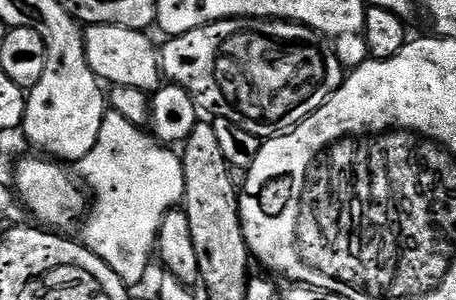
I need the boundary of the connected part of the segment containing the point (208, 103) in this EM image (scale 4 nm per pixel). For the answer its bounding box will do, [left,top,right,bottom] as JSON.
[160,19,347,139]

